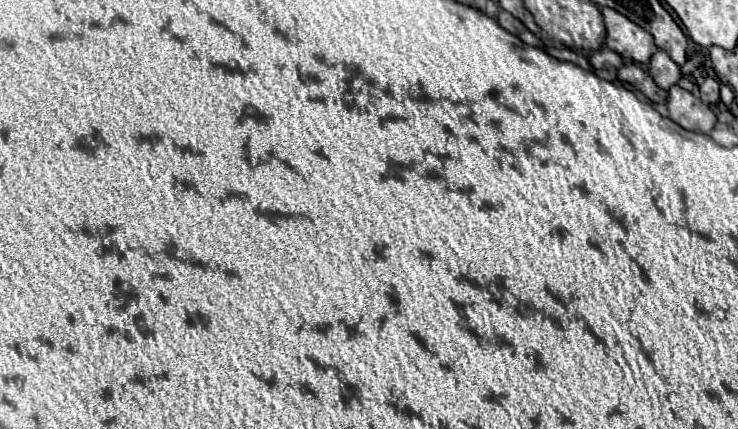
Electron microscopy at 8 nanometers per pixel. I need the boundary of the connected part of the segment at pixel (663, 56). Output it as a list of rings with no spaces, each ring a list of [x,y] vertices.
[[[657,51],[651,61],[649,61],[649,75],[651,79],[655,81],[655,85],[659,85],[661,89],[669,89],[671,85],[675,85],[681,77],[681,71],[679,71],[679,65],[675,65],[671,61],[671,57],[665,53],[665,51]]]

